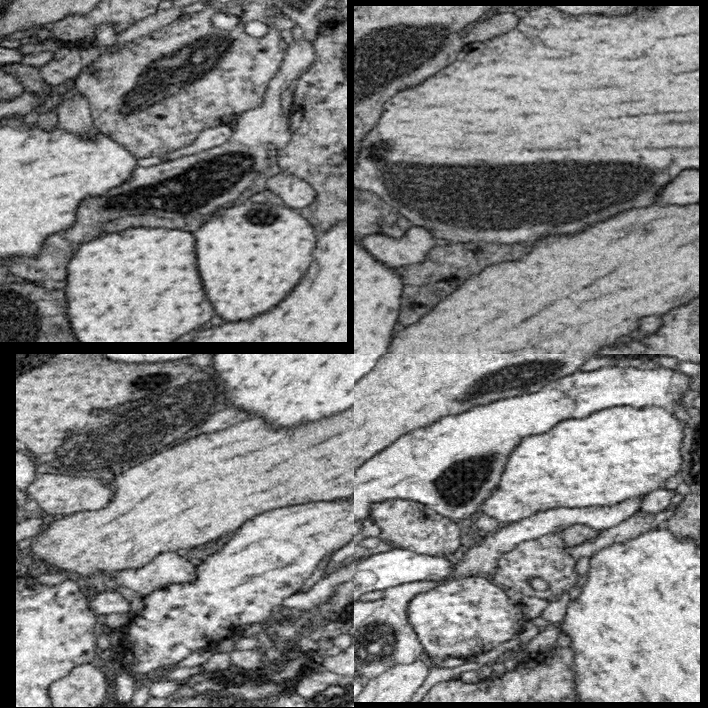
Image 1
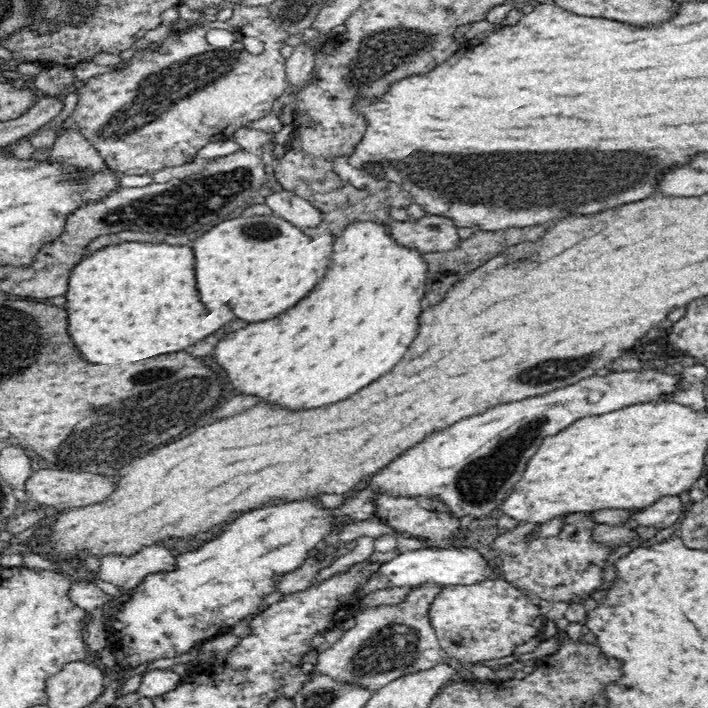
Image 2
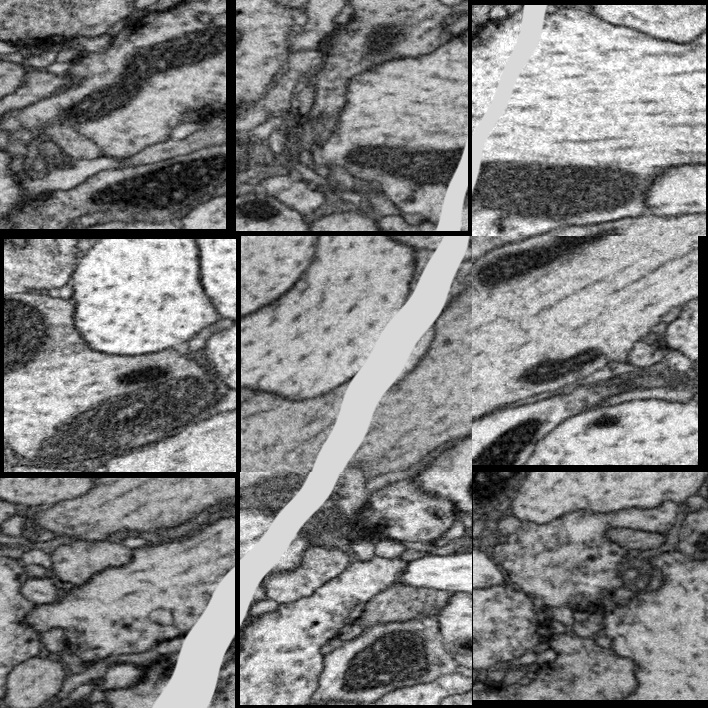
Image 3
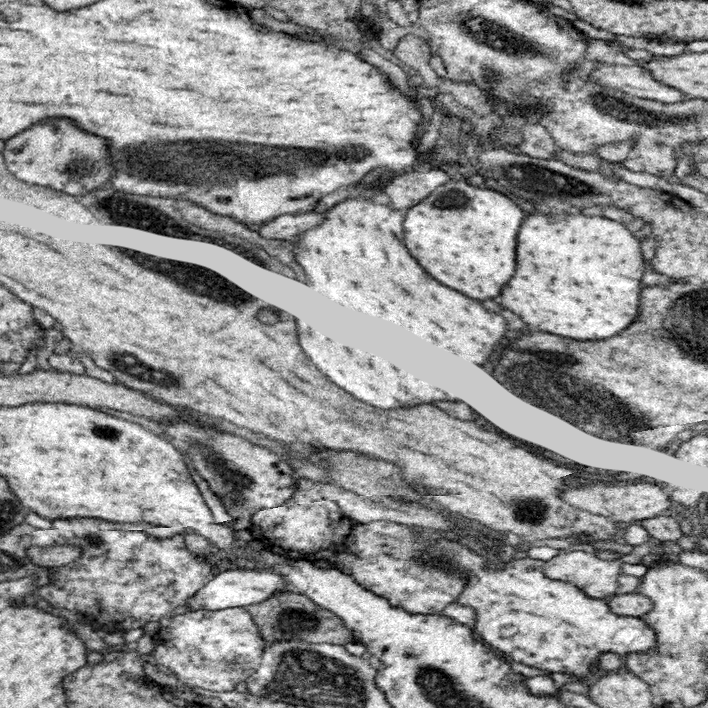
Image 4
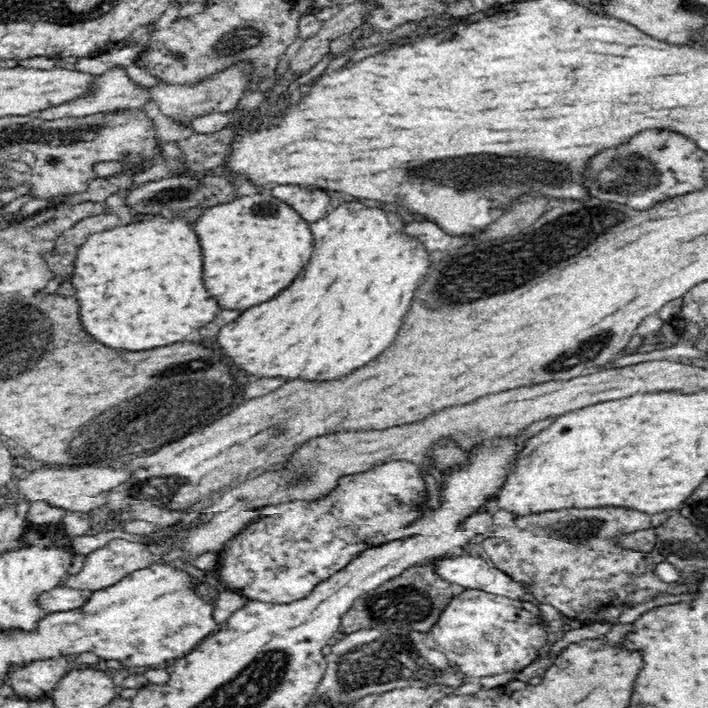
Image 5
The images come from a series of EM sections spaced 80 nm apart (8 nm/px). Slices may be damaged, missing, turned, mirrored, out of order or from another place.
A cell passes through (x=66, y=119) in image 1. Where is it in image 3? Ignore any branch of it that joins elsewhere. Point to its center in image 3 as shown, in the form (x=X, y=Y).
(x=78, y=147)

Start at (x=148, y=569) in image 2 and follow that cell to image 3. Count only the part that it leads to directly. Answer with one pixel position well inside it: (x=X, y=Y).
(x=76, y=563)

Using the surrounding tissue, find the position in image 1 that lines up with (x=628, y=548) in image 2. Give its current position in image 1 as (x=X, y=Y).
(x=611, y=546)

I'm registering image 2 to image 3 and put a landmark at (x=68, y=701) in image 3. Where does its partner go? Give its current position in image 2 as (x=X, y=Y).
(x=109, y=705)

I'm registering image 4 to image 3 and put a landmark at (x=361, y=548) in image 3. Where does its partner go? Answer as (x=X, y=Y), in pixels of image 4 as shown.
(x=343, y=563)

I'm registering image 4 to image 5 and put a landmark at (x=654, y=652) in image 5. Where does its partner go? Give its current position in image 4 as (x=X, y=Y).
(x=46, y=665)

